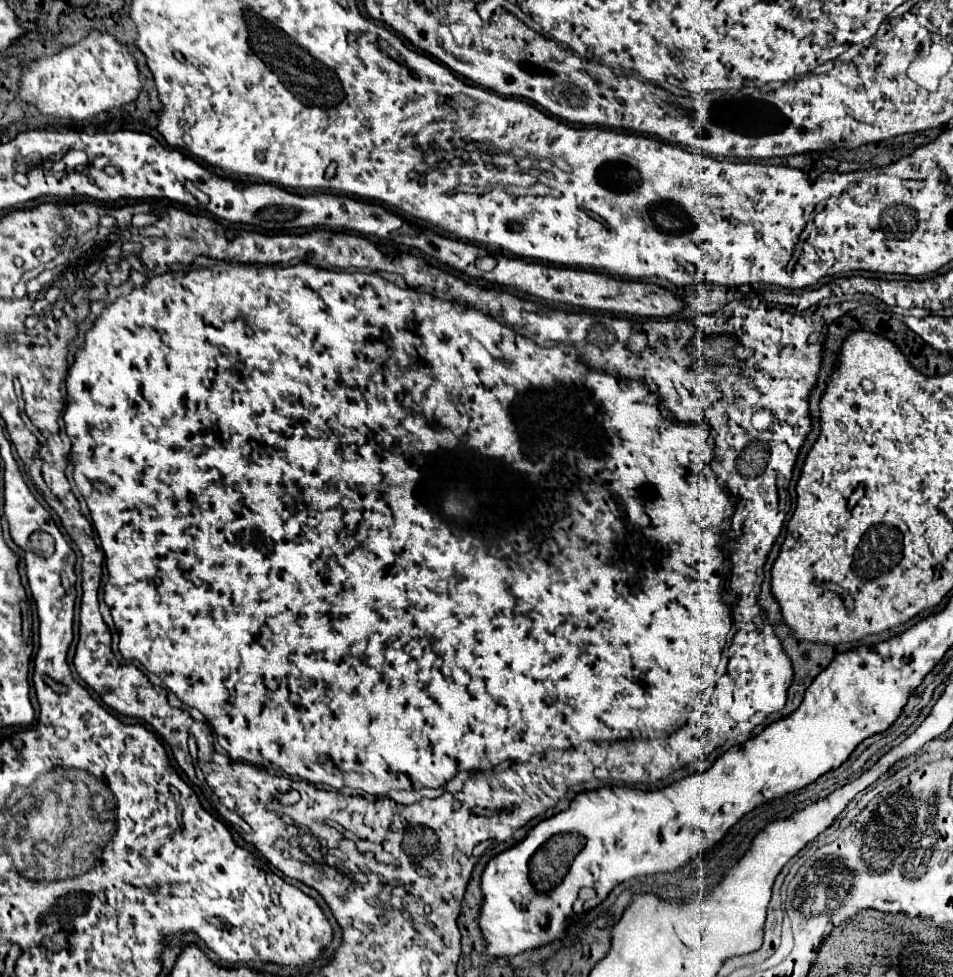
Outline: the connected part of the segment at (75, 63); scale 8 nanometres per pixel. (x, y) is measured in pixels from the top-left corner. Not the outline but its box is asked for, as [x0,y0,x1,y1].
[17,29,143,123]

